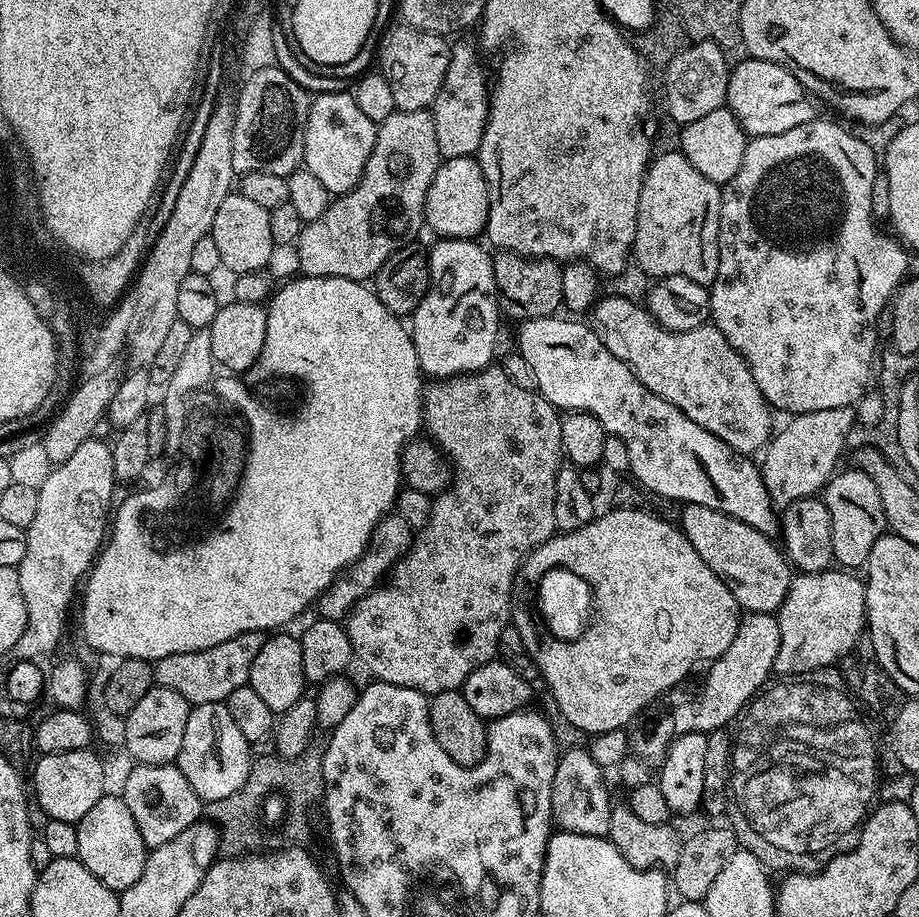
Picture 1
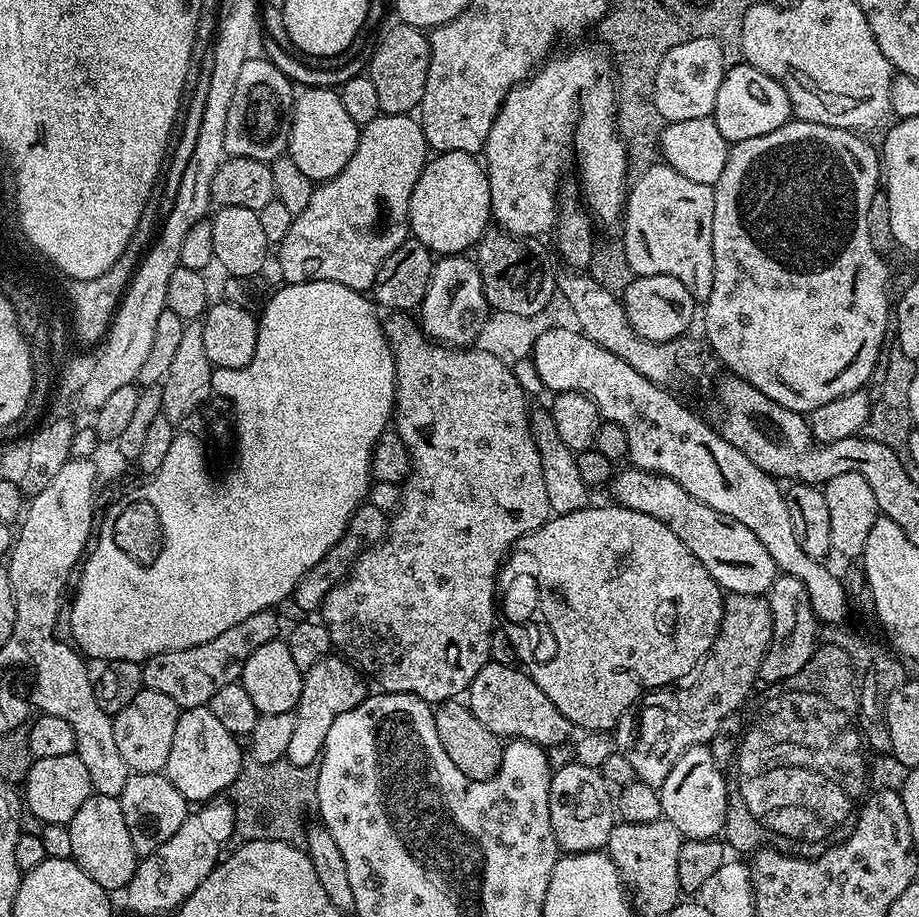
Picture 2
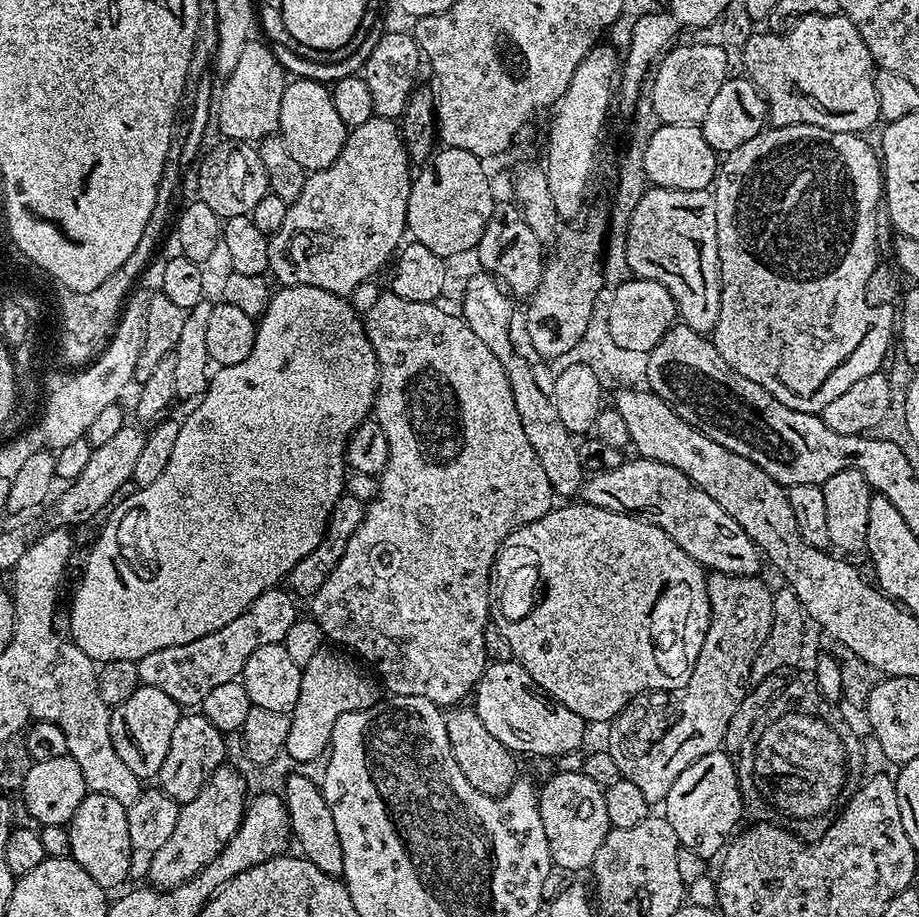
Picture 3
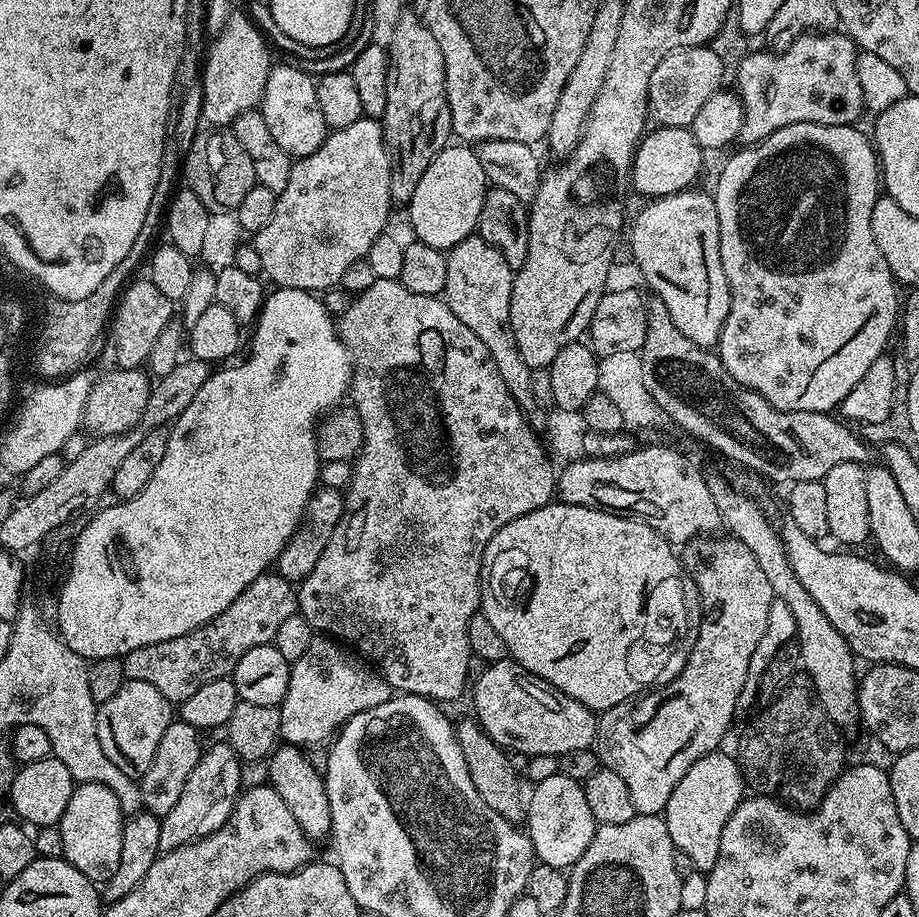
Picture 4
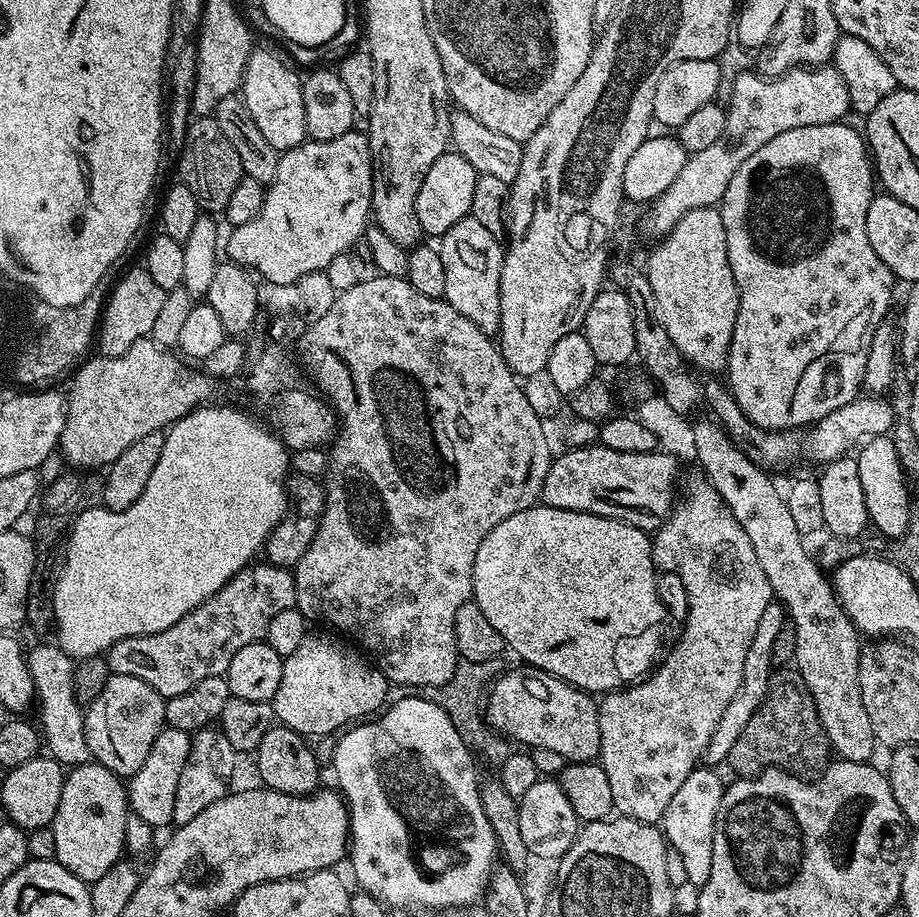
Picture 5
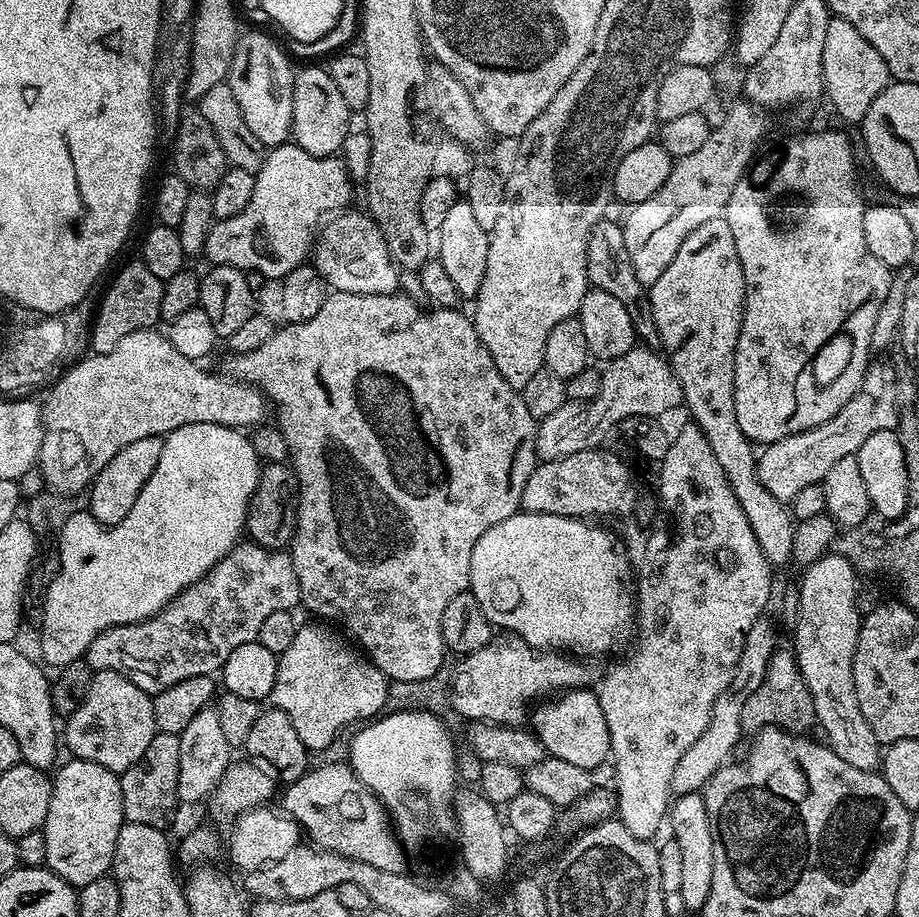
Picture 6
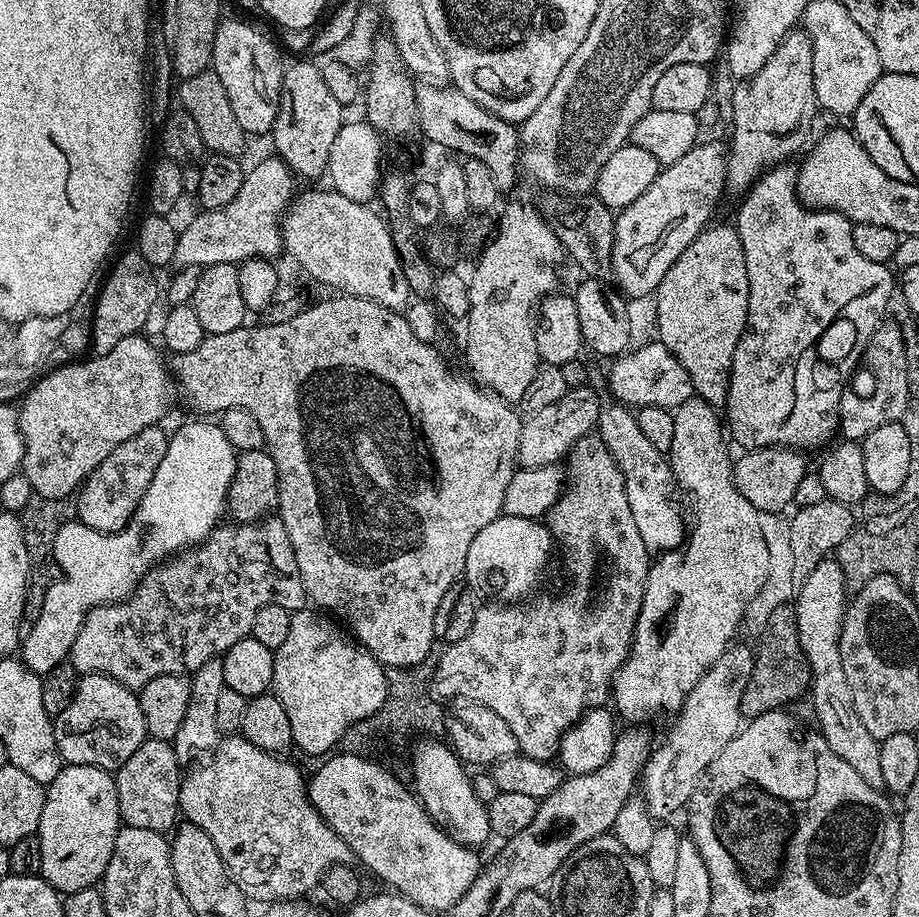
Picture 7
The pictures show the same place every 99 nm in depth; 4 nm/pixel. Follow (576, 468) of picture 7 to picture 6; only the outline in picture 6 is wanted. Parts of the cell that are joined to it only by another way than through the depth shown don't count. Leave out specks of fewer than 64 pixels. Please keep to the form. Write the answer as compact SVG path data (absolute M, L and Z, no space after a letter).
M500 634L490 641L486 646L482 646L482 650L474 650L473 652L467 653L463 657L464 660L460 665L451 673L450 676L450 695L451 695L451 706L456 712L457 717L463 718L465 716L465 721L468 722L491 722L493 724L507 724L509 726L520 726L529 719L530 707L528 708L528 703L531 700L539 701L541 698L551 697L553 694L559 693L561 690L571 690L574 688L586 688L589 687L593 682L592 672L587 668L585 661L580 658L573 658L571 655L565 654L559 650L545 650L542 648L532 648L525 642L522 638L513 636L511 634Z

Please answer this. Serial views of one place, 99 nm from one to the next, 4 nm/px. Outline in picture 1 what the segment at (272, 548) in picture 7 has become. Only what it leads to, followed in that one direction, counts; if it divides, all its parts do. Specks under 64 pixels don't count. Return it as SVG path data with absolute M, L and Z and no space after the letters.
M247 632L226 642L218 642L218 646L210 646L206 650L170 654L155 661L155 683L166 690L174 690L174 694L182 694L189 706L223 704L234 690L248 683L250 666L254 666L254 658L258 658L258 650L262 650L265 639L263 632Z

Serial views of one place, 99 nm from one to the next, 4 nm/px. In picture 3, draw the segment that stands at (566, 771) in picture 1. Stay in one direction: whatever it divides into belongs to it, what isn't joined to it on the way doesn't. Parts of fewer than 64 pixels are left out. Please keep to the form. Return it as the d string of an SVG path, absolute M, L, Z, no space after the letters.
M584 771L555 773L550 775L544 788L539 789L540 817L546 830L546 842L550 844L552 863L557 869L580 872L591 869L594 854L606 838L610 827L606 818L604 788L594 778L586 778Z

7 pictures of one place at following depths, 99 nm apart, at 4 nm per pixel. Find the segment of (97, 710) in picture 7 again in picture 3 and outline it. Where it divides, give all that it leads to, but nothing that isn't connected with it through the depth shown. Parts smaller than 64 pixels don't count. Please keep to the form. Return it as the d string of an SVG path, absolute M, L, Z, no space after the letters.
M141 686L126 698L126 702L115 705L111 709L110 742L114 742L114 750L130 770L141 778L155 778L166 758L166 750L170 750L170 737L174 734L174 726L178 726L182 715L181 705L174 702L162 690L154 690L154 686Z

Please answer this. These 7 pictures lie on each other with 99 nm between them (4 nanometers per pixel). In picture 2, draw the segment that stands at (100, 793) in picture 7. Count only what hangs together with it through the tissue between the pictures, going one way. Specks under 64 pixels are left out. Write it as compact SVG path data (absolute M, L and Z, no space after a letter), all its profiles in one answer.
M95 794L88 796L86 802L82 802L78 814L74 814L74 818L68 823L68 829L70 830L70 850L76 865L86 870L86 874L90 874L90 878L94 878L94 882L98 882L98 886L102 886L109 894L115 893L115 888L127 889L128 883L136 873L138 857L134 850L134 842L130 842L130 830L126 830L126 818L122 818L122 806L119 799L115 796Z

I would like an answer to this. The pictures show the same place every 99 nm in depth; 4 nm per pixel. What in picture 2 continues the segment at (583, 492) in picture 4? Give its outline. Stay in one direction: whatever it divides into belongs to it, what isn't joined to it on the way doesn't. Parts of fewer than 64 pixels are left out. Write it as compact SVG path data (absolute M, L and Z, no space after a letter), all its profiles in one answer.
M628 466L625 472L613 475L610 491L619 507L650 514L650 518L658 518L674 530L725 593L764 596L776 581L778 569L774 558L766 554L766 546L742 522L698 502L694 494L686 494L677 480Z

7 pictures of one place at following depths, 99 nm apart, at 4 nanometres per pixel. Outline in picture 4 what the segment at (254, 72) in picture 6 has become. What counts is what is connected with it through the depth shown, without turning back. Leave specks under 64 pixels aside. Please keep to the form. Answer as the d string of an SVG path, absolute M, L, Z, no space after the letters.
M273 63L268 75L268 89L264 91L258 111L266 118L266 127L274 142L278 142L278 146L282 146L282 150L286 150L286 154L293 158L314 154L330 131L318 110L316 80L292 64Z

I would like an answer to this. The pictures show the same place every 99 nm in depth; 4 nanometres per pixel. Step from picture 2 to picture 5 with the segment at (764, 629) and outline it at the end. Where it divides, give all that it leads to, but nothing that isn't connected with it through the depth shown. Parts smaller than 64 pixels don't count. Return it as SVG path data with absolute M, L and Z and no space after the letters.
M695 475L685 484L683 481L684 497L681 500L679 497L672 515L651 537L652 561L657 569L661 573L676 572L688 595L684 633L655 671L629 687L607 693L598 704L598 763L606 770L606 778L610 778L613 807L619 815L654 825L663 821L670 798L674 798L678 786L701 763L722 714L726 714L726 706L730 706L730 698L742 686L742 670L746 653L754 642L754 630L758 630L766 606L774 603L772 587L754 554L754 546L750 546L750 538L746 538L746 530L738 526L738 518L730 514L726 502L722 502L722 494L714 490L711 482L703 475Z

